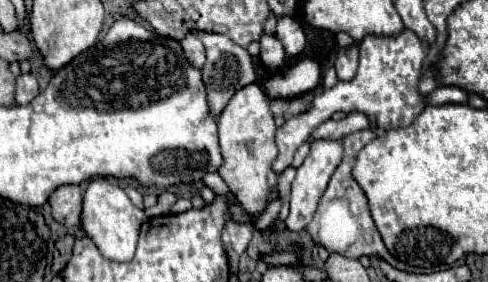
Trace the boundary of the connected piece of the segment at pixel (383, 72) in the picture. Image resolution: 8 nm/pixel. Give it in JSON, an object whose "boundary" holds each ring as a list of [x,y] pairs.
{"boundary":[[[404,29],[400,35],[390,35],[390,37],[376,37],[368,35],[360,43],[360,63],[356,77],[348,83],[338,81],[334,87],[324,91],[322,95],[316,95],[312,101],[310,111],[288,119],[282,127],[276,131],[276,145],[280,149],[272,169],[276,173],[282,173],[290,163],[296,153],[296,149],[310,137],[310,133],[326,119],[332,117],[332,113],[342,111],[342,113],[352,113],[352,111],[362,111],[366,113],[380,129],[394,129],[394,127],[408,127],[412,121],[424,111],[428,105],[444,105],[444,103],[466,103],[466,93],[460,87],[446,87],[440,85],[432,93],[422,95],[418,91],[418,83],[422,77],[424,69],[424,59],[426,59],[426,49],[412,33],[410,29]]]}

